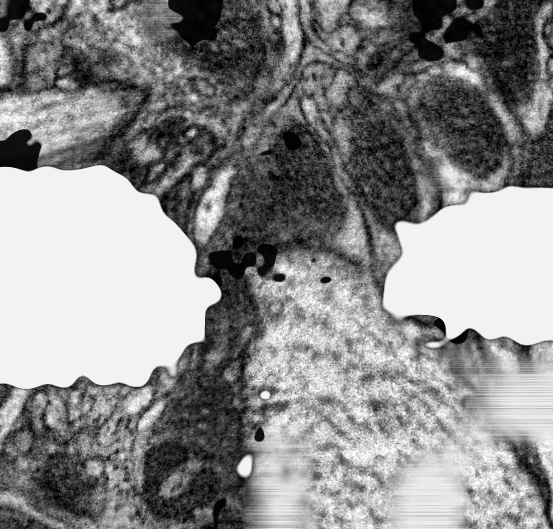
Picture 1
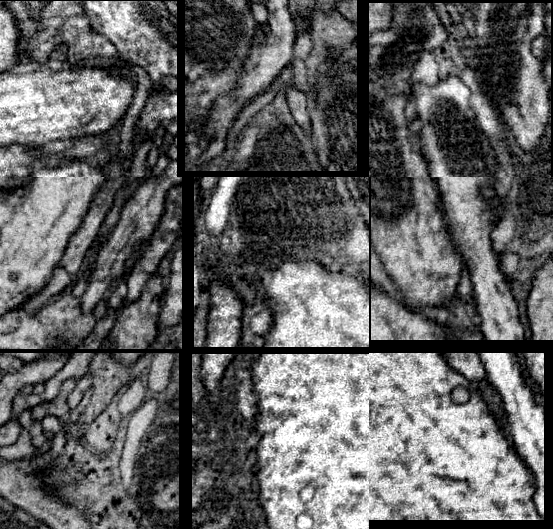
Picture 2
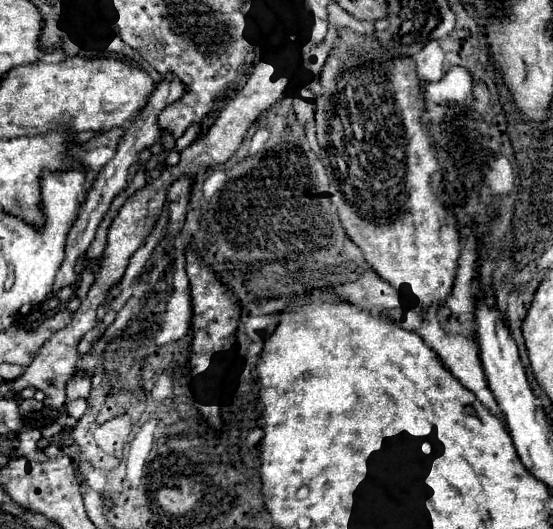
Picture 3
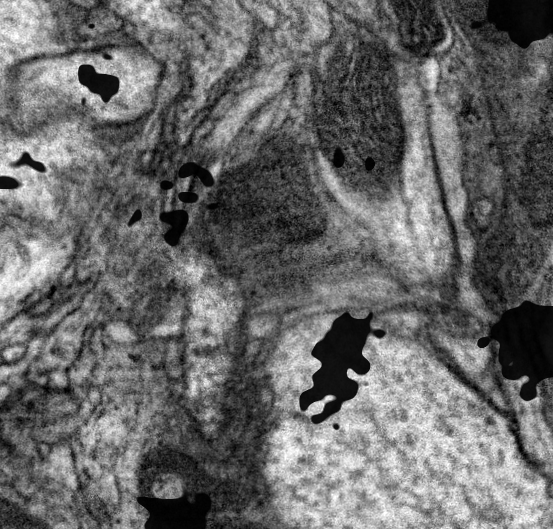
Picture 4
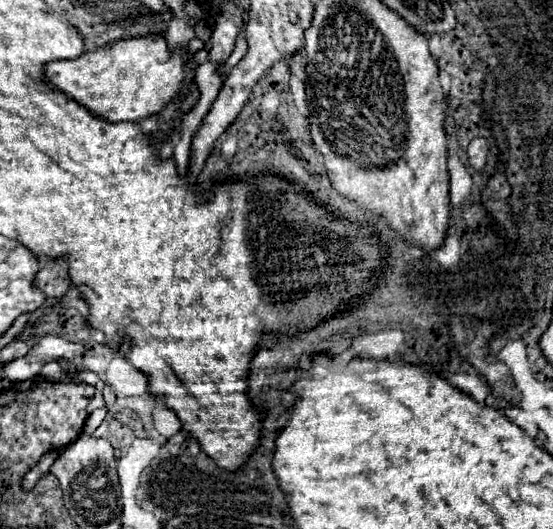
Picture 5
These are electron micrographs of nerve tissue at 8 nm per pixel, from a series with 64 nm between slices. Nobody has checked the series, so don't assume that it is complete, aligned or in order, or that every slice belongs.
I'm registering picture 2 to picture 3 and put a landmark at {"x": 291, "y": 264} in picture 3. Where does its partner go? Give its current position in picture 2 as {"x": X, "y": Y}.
{"x": 304, "y": 257}

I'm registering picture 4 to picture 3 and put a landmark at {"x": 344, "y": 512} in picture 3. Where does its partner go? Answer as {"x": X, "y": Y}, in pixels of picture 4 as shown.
{"x": 345, "y": 513}

